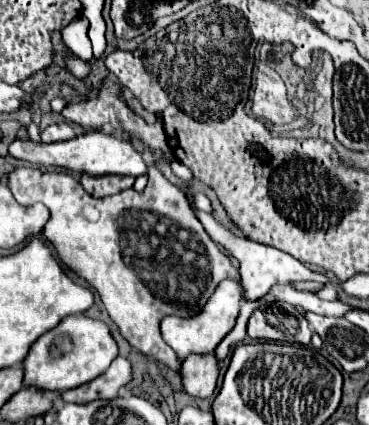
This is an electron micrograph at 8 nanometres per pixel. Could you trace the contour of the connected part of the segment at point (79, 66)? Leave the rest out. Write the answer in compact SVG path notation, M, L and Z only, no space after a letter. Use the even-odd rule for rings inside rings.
M67 56L65 58L66 68L76 79L84 79L90 71L90 63L88 61L82 61L75 56Z

